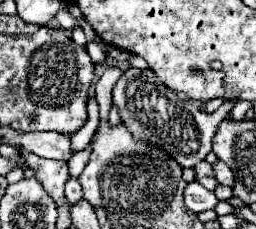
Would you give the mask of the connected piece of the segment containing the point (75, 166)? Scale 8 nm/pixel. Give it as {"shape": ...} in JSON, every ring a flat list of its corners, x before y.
{"shape":[[89,142,85,150,81,150,81,152,77,152,77,156,69,160,69,172,71,172,71,176,73,176,73,174,75,174,75,176,79,176,79,174,83,172,83,168,85,168,85,164,89,162,89,156,91,156,91,150,93,150,93,144]]}

